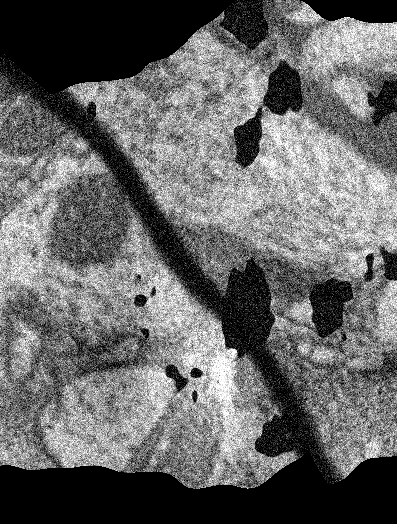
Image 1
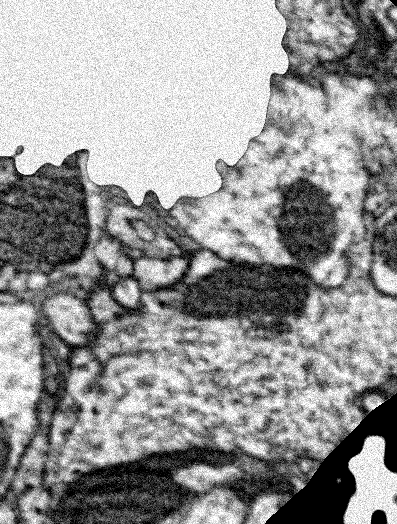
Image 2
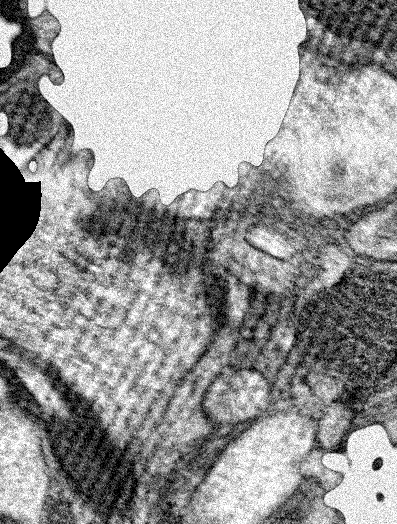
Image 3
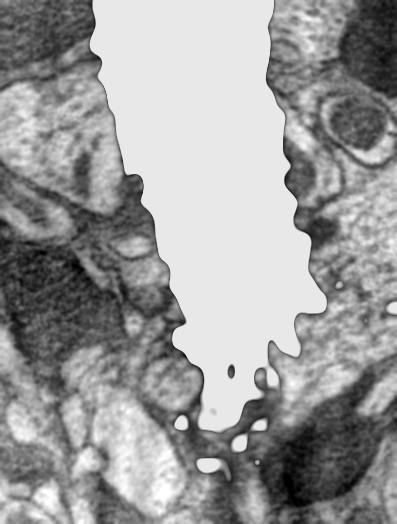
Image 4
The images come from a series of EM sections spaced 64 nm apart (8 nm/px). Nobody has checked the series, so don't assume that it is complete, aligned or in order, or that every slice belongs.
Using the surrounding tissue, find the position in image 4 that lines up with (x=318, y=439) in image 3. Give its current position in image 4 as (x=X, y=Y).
(x=87, y=434)

